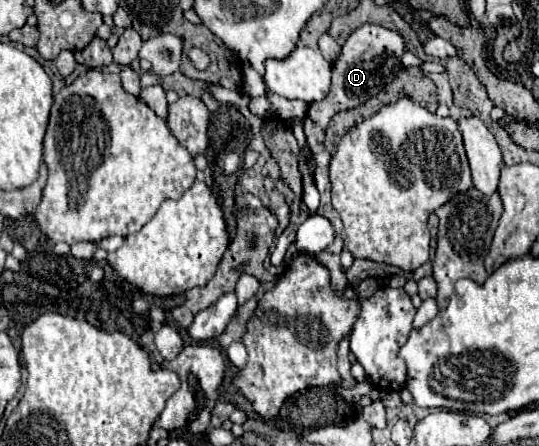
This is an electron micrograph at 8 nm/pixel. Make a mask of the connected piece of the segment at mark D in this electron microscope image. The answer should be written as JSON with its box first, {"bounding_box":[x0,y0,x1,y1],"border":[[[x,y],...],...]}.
{"bounding_box":[302,24,404,296],"border":[[[364,24],[360,26],[358,30],[354,30],[346,44],[342,46],[342,52],[338,56],[338,60],[334,62],[334,72],[332,72],[332,86],[330,86],[330,92],[326,94],[324,100],[320,102],[314,102],[308,106],[308,112],[306,112],[306,118],[302,120],[304,124],[304,134],[306,134],[306,140],[308,140],[308,146],[310,150],[314,152],[314,160],[316,160],[316,188],[322,196],[322,202],[320,202],[320,214],[324,214],[332,226],[336,228],[336,240],[326,248],[322,250],[316,260],[326,266],[330,270],[330,284],[332,284],[332,290],[340,296],[344,292],[344,288],[348,286],[346,282],[346,274],[342,272],[342,266],[340,266],[340,252],[342,252],[342,244],[344,244],[344,226],[342,226],[342,220],[338,216],[338,212],[332,208],[332,202],[330,202],[330,180],[328,180],[328,168],[330,168],[330,154],[328,150],[324,148],[324,130],[330,122],[330,118],[342,110],[350,110],[354,106],[360,106],[364,104],[366,100],[370,100],[372,96],[376,96],[380,90],[384,90],[392,80],[394,76],[398,74],[400,70],[400,60],[402,60],[402,54],[404,54],[404,40],[398,32],[394,30],[388,30],[384,26],[378,26],[378,24]]]}

